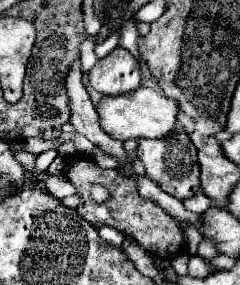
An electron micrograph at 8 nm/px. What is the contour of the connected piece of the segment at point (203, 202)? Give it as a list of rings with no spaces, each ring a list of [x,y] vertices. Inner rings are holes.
[[[199,191],[195,197],[191,197],[191,199],[183,201],[183,205],[185,205],[189,211],[193,211],[193,213],[203,215],[203,211],[207,211],[207,209],[211,207],[211,199],[209,199],[209,197],[205,197],[205,195]]]

